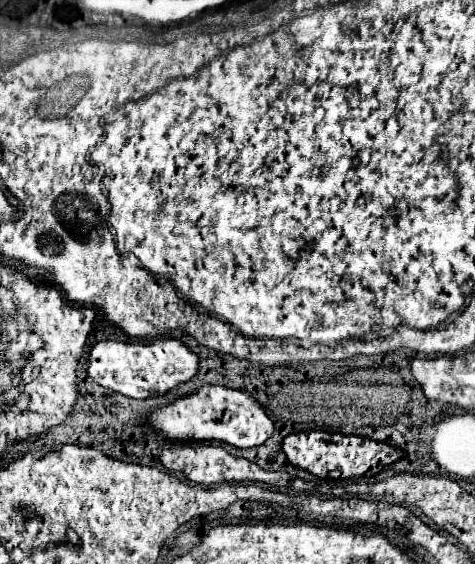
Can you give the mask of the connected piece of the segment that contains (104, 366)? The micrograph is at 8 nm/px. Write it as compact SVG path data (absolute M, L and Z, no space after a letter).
M157 337L153 343L143 341L99 341L91 347L87 359L87 375L101 387L133 397L145 399L155 393L165 393L181 381L197 373L199 359L181 341Z

